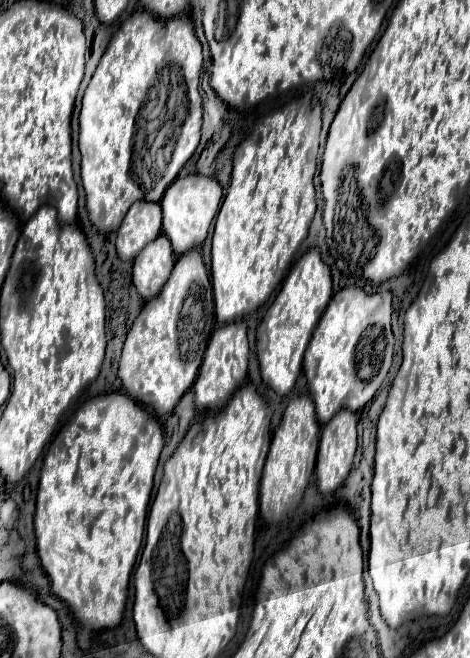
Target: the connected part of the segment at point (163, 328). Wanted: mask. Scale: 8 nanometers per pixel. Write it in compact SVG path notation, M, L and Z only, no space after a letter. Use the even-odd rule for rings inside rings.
M197 248L179 256L171 272L171 280L167 280L167 284L163 286L163 292L159 292L155 300L145 302L143 310L137 314L123 344L123 352L119 360L119 378L123 382L123 388L131 398L155 410L157 416L169 416L173 412L181 396L191 388L199 370L199 364L187 366L179 356L177 320L191 284L201 274L207 274L207 270L203 266L201 252Z

